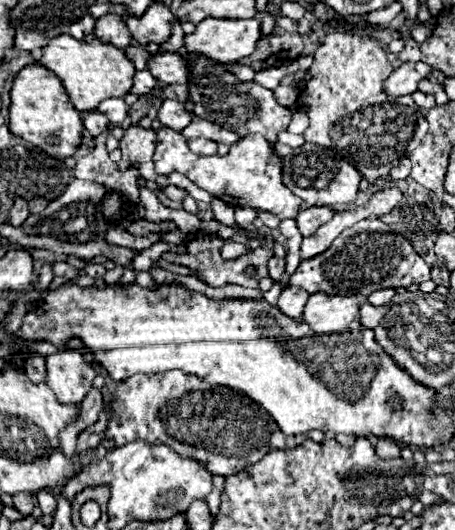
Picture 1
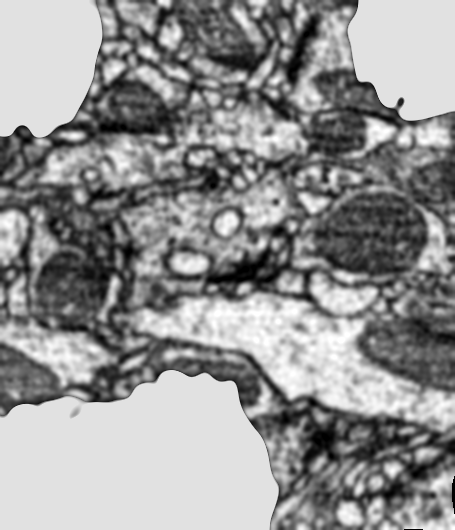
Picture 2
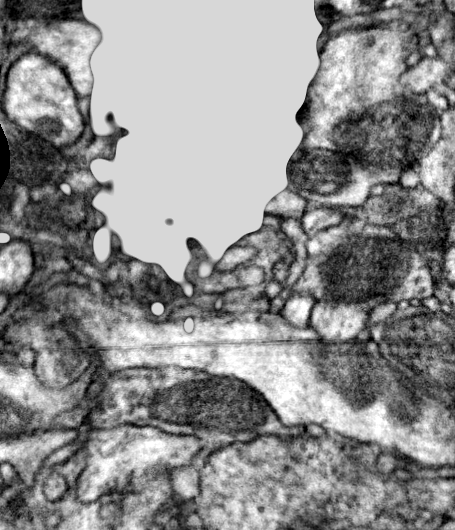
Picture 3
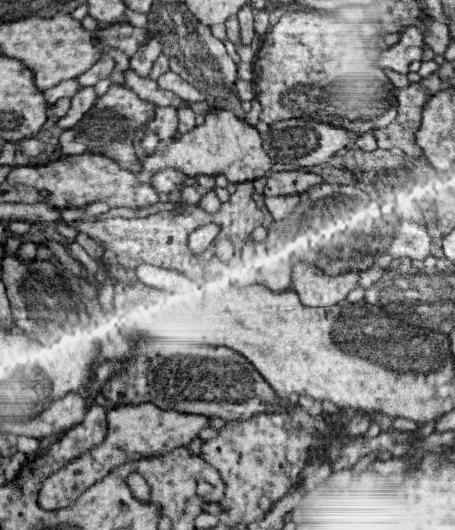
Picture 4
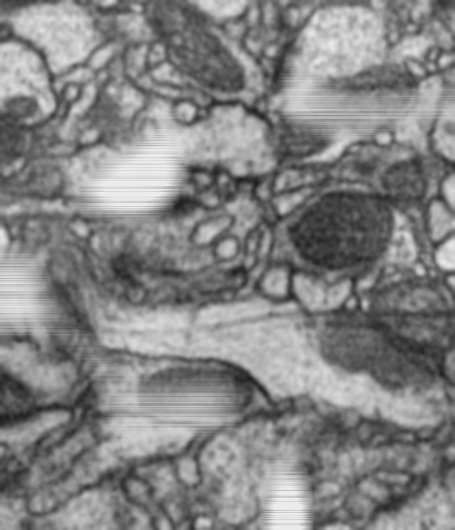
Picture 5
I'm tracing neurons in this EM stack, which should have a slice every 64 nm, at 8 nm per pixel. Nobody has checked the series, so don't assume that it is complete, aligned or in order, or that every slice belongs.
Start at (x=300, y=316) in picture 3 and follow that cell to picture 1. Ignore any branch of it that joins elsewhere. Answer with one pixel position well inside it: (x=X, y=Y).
(x=292, y=301)

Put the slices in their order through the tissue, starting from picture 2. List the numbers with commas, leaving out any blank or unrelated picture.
2, 4, 5, 3, 1

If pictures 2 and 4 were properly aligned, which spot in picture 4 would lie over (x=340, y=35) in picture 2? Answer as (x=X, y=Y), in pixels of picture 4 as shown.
(x=291, y=47)

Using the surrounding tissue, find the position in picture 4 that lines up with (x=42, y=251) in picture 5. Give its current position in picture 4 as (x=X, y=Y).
(x=25, y=250)

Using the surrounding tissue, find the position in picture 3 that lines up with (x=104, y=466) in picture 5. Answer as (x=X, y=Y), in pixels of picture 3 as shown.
(x=104, y=480)

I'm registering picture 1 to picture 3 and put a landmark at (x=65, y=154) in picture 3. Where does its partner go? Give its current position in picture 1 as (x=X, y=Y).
(x=66, y=166)

